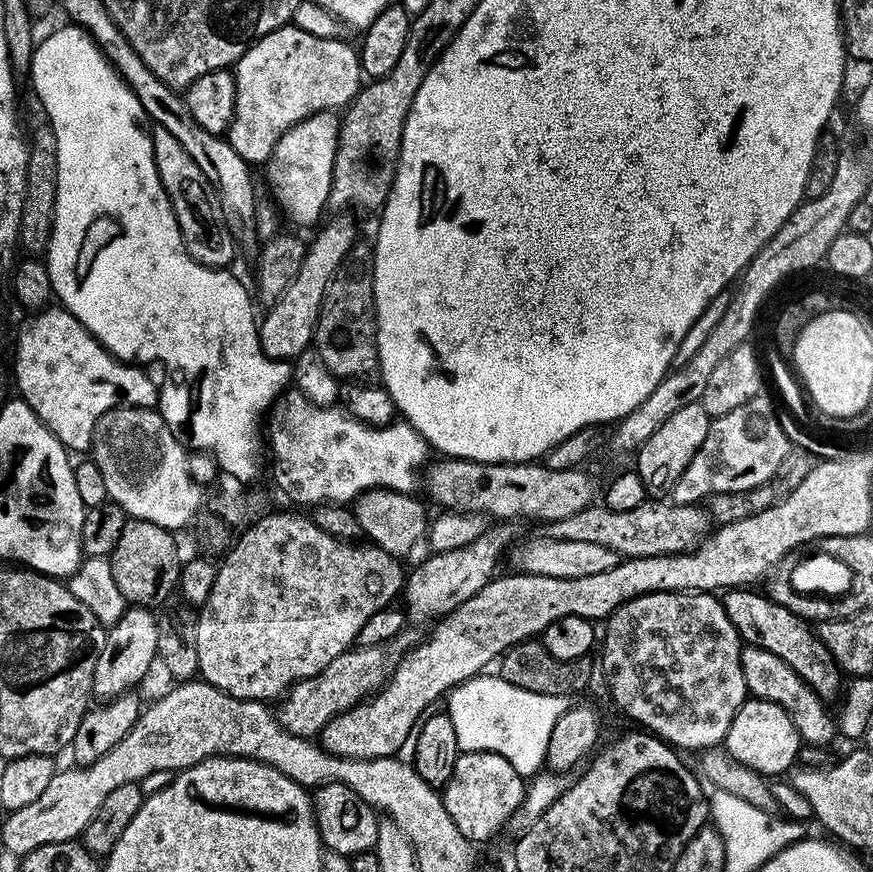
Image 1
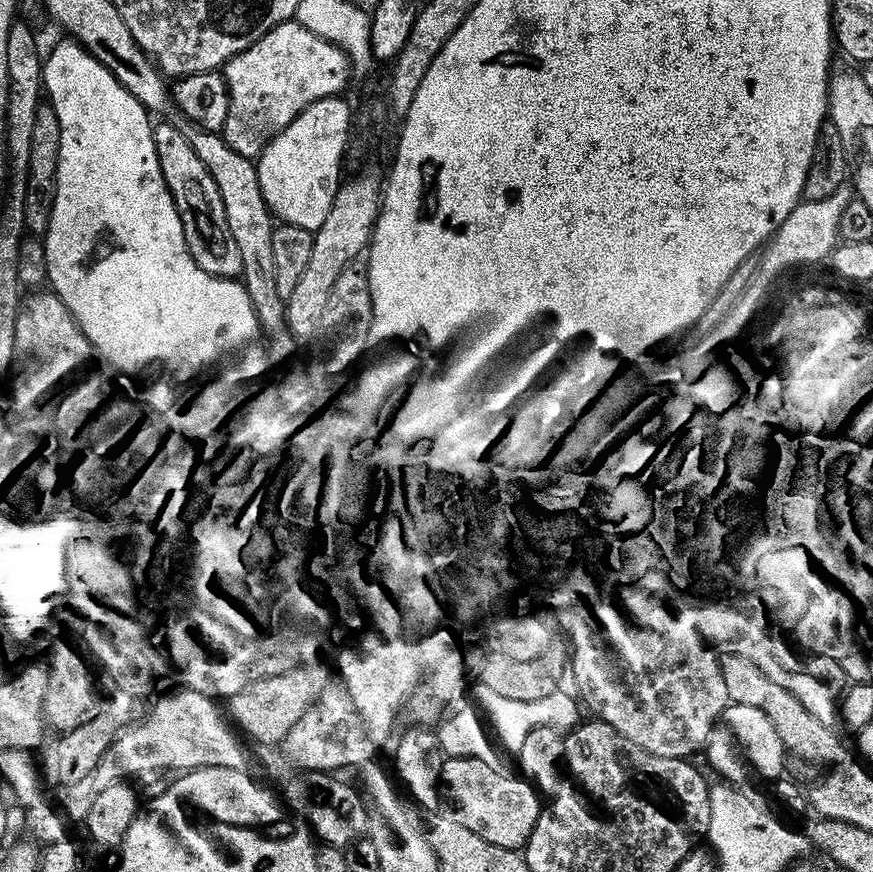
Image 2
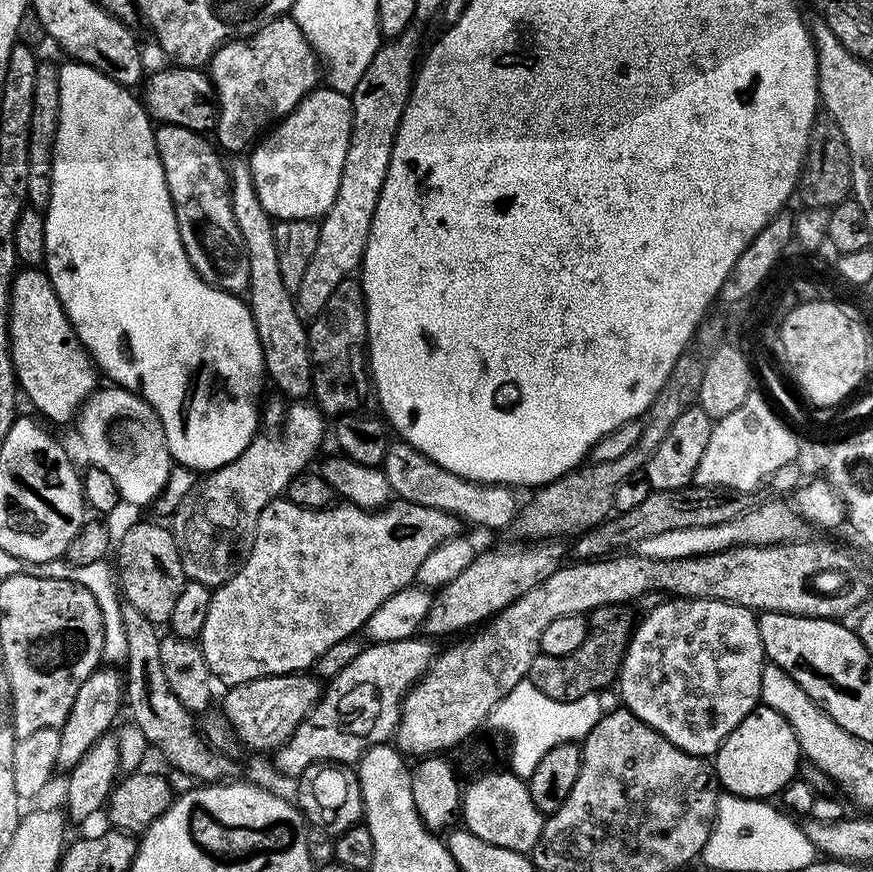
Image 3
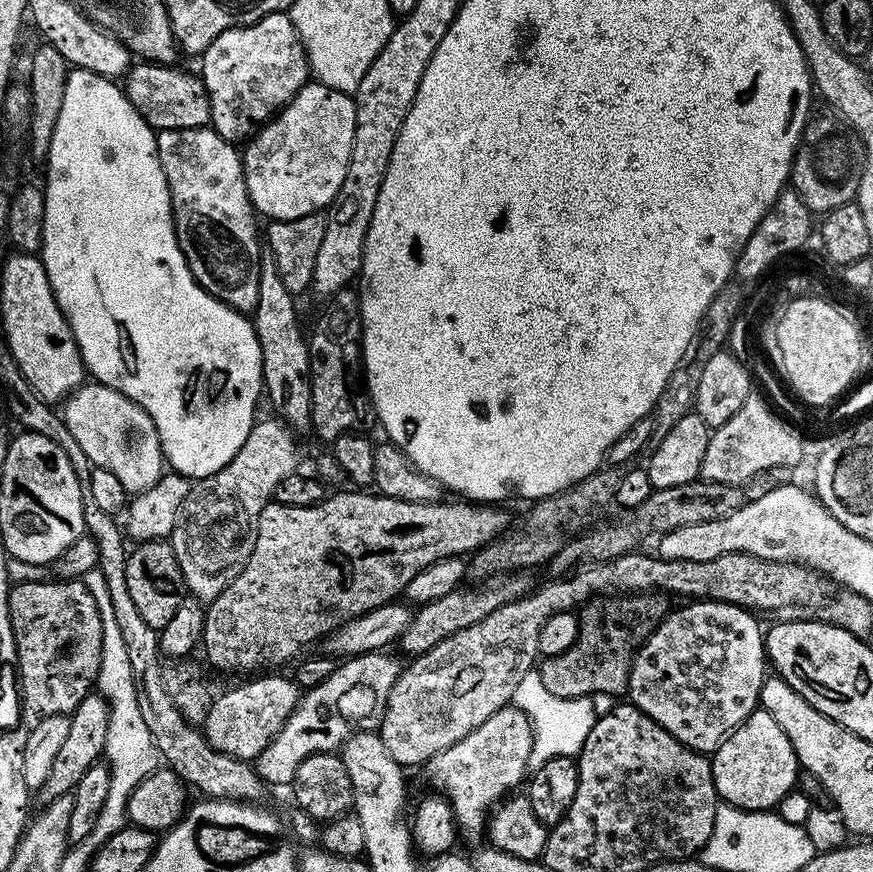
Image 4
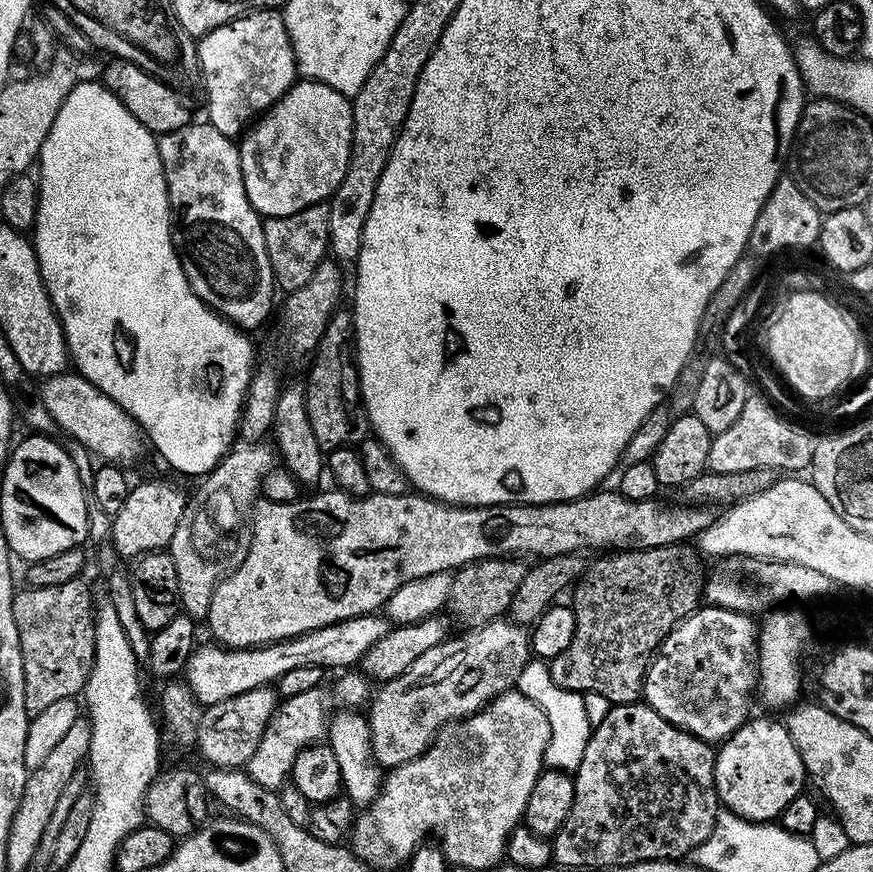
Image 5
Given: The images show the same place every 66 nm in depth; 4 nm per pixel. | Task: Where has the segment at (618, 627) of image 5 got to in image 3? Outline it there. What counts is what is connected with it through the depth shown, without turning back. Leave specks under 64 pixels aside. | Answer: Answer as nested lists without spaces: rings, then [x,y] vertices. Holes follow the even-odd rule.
[[[624,606],[602,607],[592,610],[586,620],[588,633],[582,646],[578,646],[578,650],[574,650],[574,654],[566,654],[565,656],[537,654],[528,671],[527,679],[531,680],[534,686],[538,686],[538,690],[542,690],[542,694],[546,694],[546,698],[554,698],[555,700],[577,700],[591,692],[599,693],[600,688],[606,687],[611,680],[613,683],[619,677],[620,663],[624,660],[624,651],[628,649],[628,639],[631,638],[634,627],[634,616],[632,620],[628,610]]]

